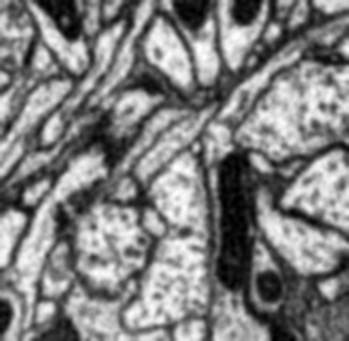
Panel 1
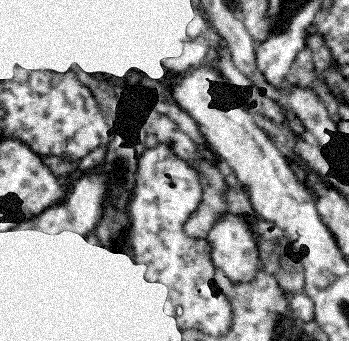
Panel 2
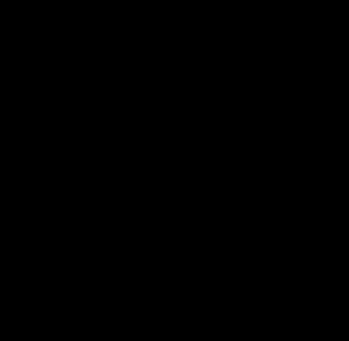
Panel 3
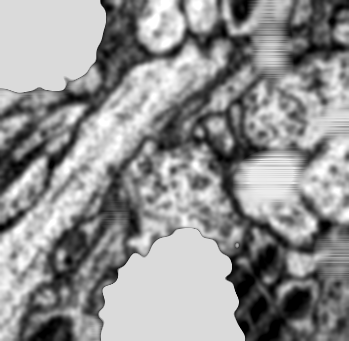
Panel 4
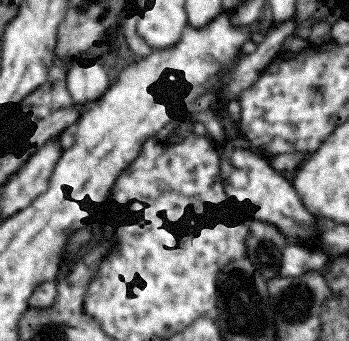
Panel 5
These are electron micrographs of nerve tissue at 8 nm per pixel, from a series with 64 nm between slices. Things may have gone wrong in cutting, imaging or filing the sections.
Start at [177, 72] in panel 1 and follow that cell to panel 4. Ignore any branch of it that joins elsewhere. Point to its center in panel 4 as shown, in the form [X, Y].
[161, 28]

